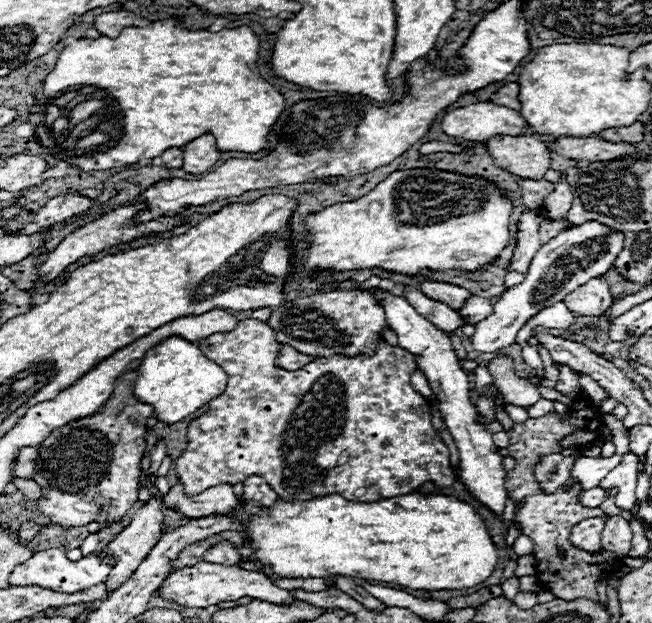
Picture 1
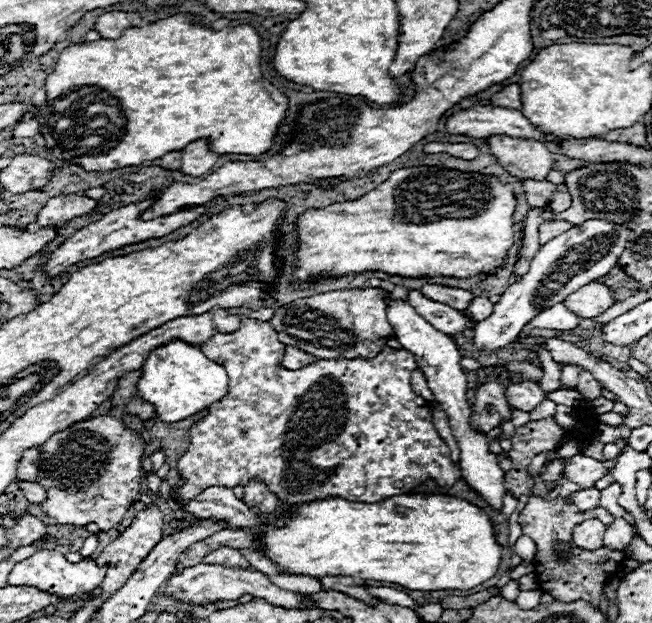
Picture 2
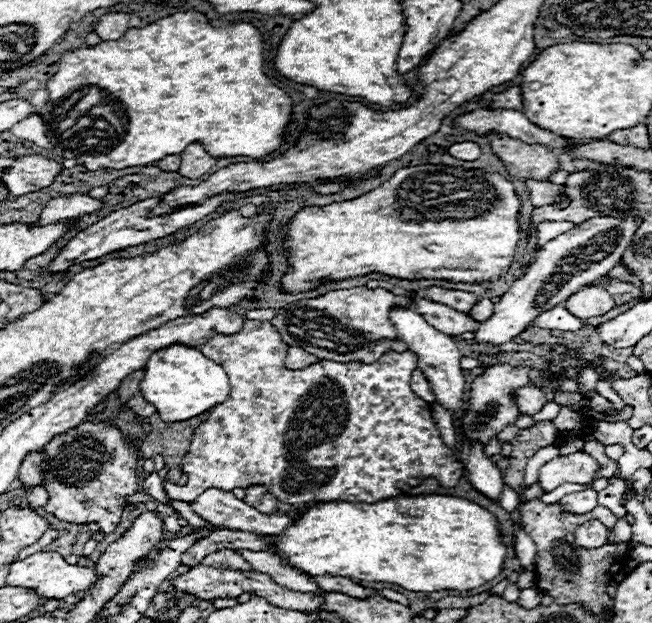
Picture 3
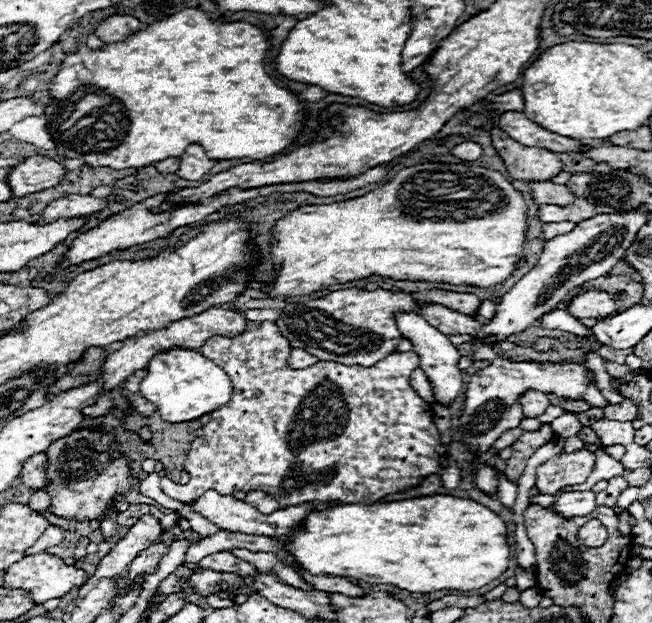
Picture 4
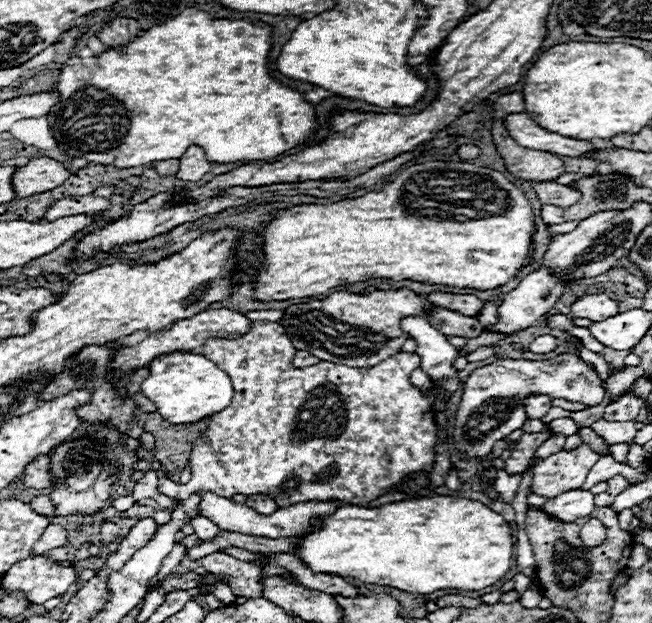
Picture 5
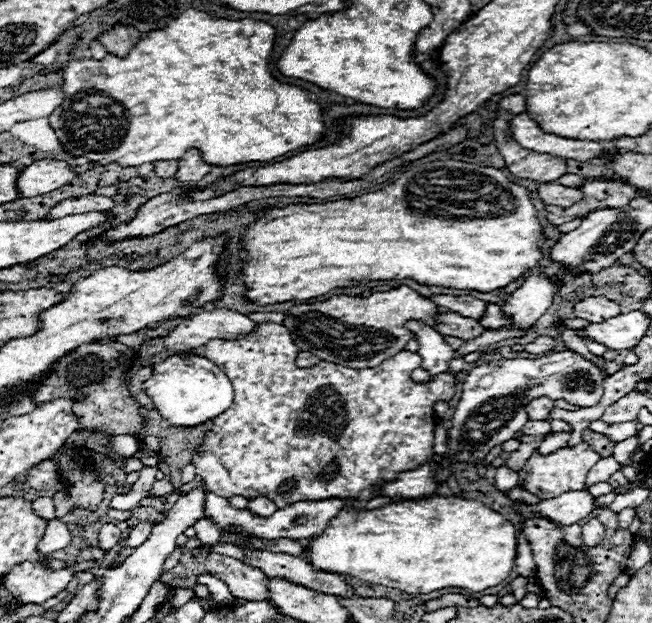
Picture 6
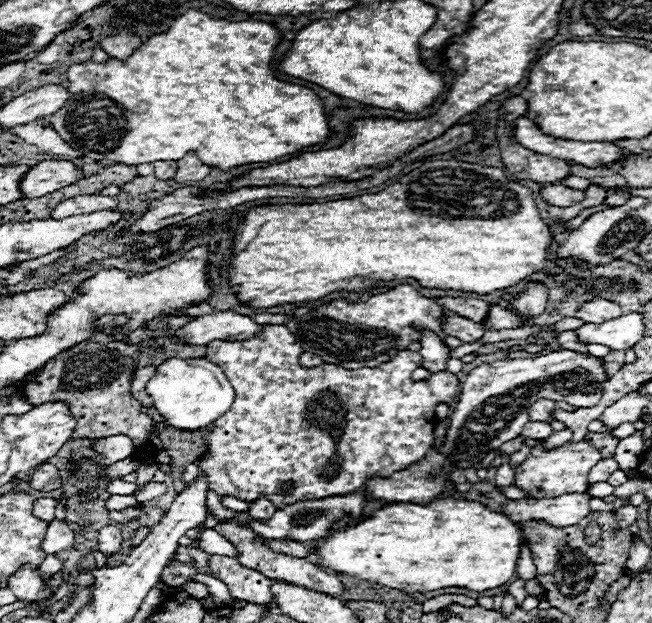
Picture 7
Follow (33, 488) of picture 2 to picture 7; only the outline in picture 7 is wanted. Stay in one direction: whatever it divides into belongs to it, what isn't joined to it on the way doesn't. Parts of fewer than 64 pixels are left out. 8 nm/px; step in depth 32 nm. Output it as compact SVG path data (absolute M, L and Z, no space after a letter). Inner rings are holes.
M38 498L34 502L34 514L40 520L52 522L54 520L54 512L56 512L56 500L54 498Z

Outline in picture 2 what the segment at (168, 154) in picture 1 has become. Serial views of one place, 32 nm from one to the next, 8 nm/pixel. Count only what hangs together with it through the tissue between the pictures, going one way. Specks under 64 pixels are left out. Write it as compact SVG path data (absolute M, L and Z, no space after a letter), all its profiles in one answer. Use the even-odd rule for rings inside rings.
M180 152L166 154L160 160L160 168L164 168L164 170L180 170L180 166L182 166L182 154Z

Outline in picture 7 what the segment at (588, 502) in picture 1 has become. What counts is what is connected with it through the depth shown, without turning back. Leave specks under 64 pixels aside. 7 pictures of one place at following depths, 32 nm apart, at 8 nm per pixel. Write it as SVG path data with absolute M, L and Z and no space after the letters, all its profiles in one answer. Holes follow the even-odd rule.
M564 494L546 500L518 498L518 500L506 500L500 506L500 512L510 516L514 522L540 520L560 528L578 524L590 512L588 500L590 500L588 494Z

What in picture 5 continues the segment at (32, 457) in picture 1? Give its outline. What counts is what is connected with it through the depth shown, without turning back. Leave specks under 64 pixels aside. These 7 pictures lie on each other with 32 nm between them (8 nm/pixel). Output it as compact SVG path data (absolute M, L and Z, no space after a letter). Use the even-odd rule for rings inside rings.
M38 458L36 462L32 462L26 470L24 470L24 478L22 478L24 486L28 488L36 488L36 490L44 490L44 488L52 488L54 480L50 476L50 458Z

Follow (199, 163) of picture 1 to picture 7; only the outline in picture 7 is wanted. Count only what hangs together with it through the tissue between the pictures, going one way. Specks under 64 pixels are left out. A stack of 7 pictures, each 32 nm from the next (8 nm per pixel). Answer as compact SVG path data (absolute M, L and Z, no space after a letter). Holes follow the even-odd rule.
M188 152L182 160L176 162L176 174L174 174L174 180L176 182L196 182L196 180L202 180L210 174L210 166L206 166L198 156L196 152Z

